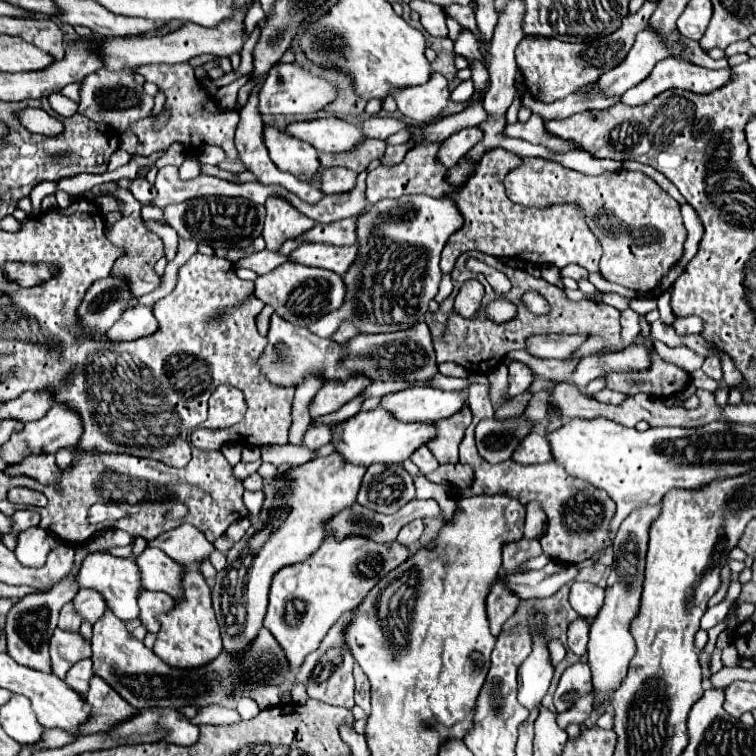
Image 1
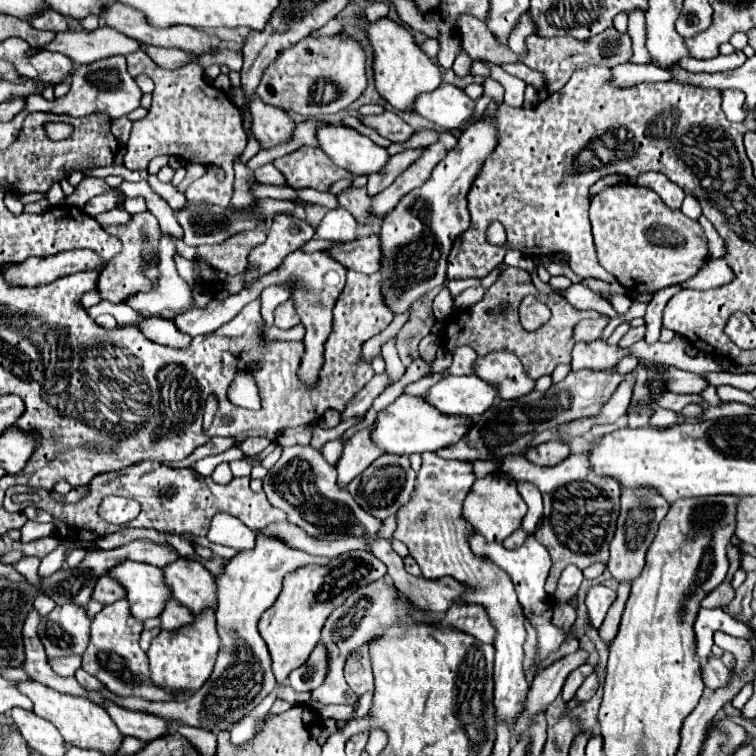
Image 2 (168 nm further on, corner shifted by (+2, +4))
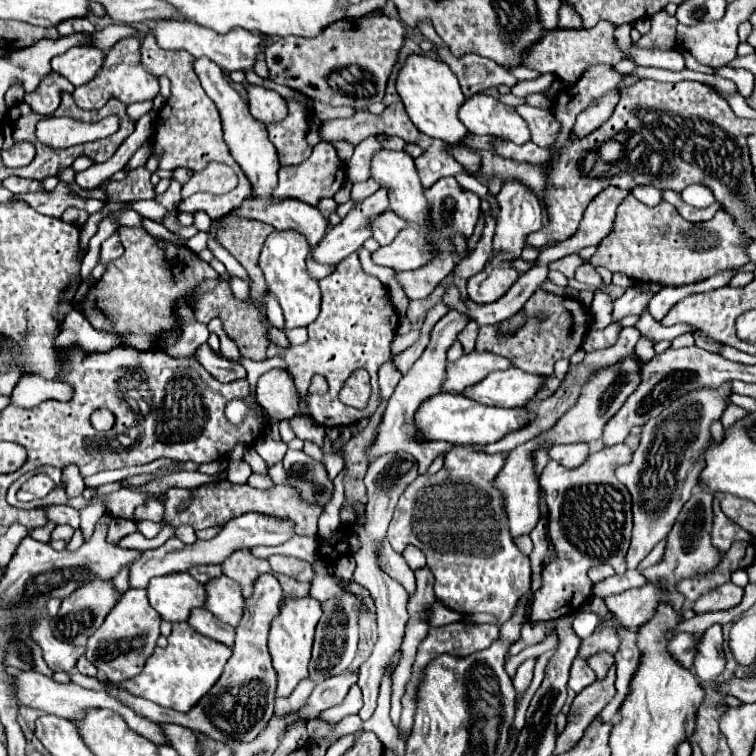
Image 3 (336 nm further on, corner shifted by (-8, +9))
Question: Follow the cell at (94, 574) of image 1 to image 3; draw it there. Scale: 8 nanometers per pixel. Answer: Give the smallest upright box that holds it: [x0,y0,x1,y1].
[149,574,205,622]

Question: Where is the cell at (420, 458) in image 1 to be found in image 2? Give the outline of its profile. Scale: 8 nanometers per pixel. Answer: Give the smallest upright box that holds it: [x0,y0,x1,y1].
[393,453,529,727]

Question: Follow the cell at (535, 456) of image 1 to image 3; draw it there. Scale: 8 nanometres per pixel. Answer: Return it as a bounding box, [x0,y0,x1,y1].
[549,444,589,468]

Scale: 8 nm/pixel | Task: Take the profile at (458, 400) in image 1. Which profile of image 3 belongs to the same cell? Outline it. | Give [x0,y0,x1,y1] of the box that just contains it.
[463,368,545,408]

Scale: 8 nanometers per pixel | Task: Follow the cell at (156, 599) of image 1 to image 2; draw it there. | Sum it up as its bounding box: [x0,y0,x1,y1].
[161,599,193,631]

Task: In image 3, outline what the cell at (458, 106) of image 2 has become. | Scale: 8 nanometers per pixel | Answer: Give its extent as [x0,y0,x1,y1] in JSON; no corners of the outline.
[459,94,531,144]

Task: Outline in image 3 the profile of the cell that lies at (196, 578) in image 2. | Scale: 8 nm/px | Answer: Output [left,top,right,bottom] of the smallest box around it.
[205,576,245,628]

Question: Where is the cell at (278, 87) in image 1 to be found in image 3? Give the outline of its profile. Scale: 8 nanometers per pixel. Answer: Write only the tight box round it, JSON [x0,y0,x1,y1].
[265,18,405,110]

